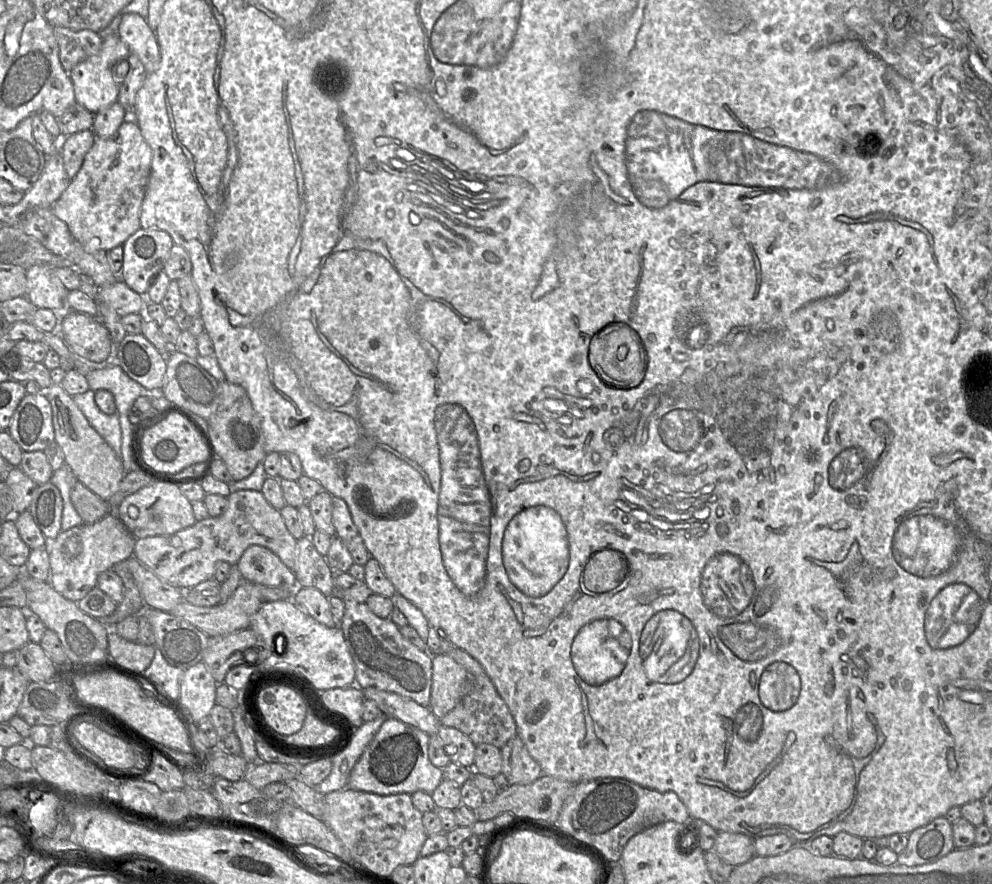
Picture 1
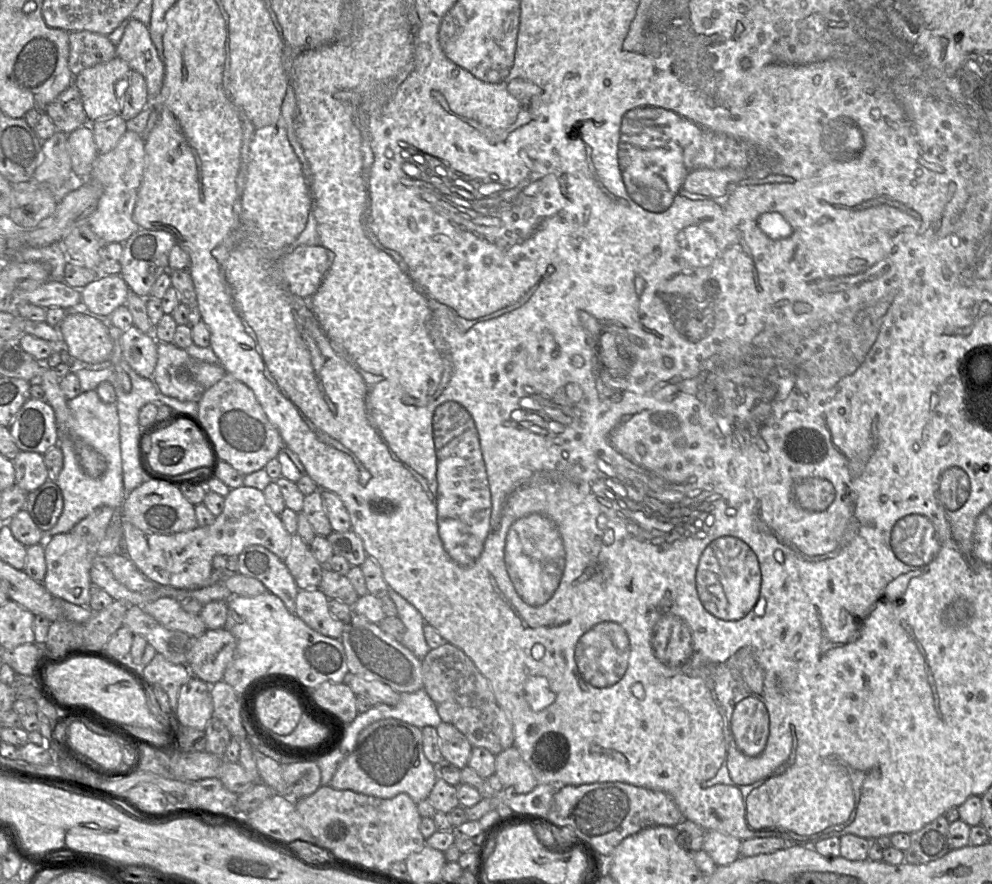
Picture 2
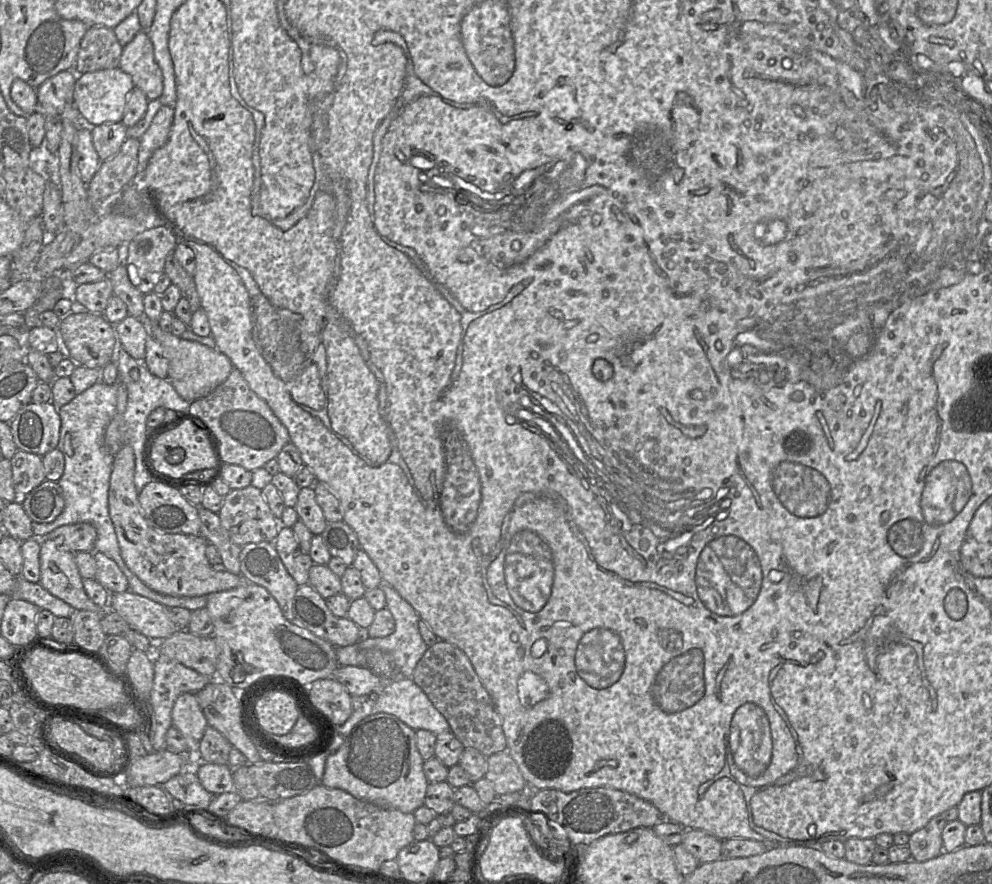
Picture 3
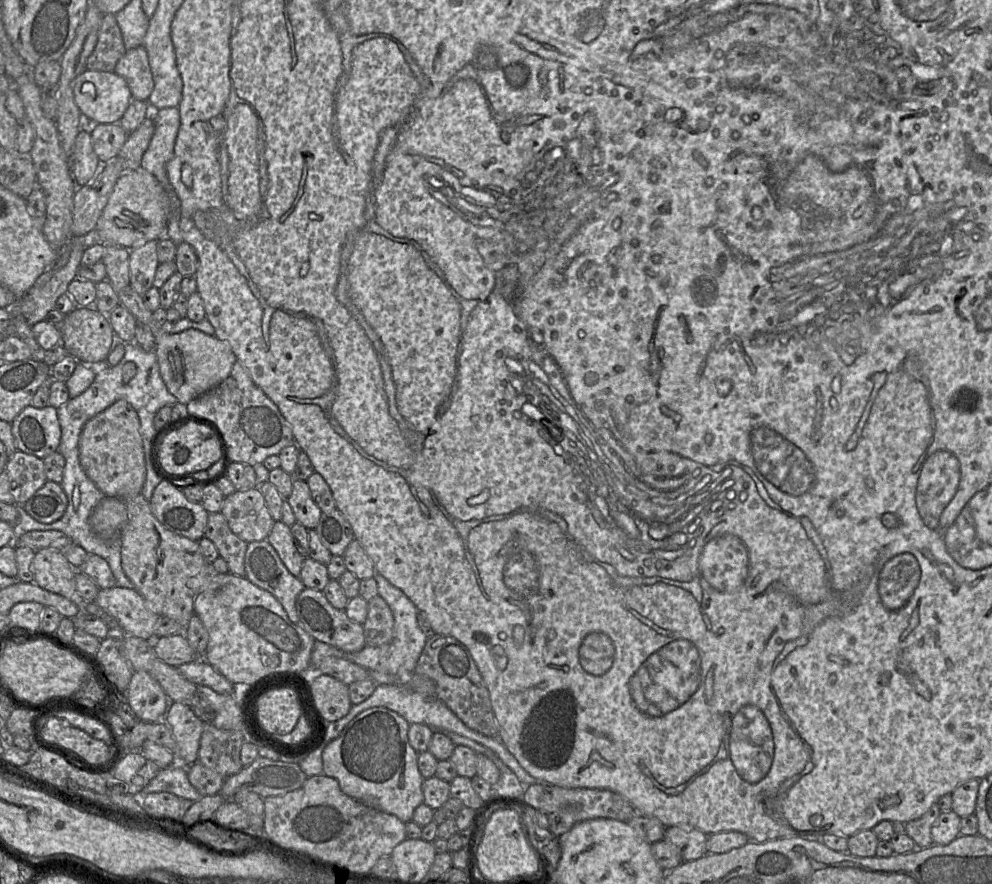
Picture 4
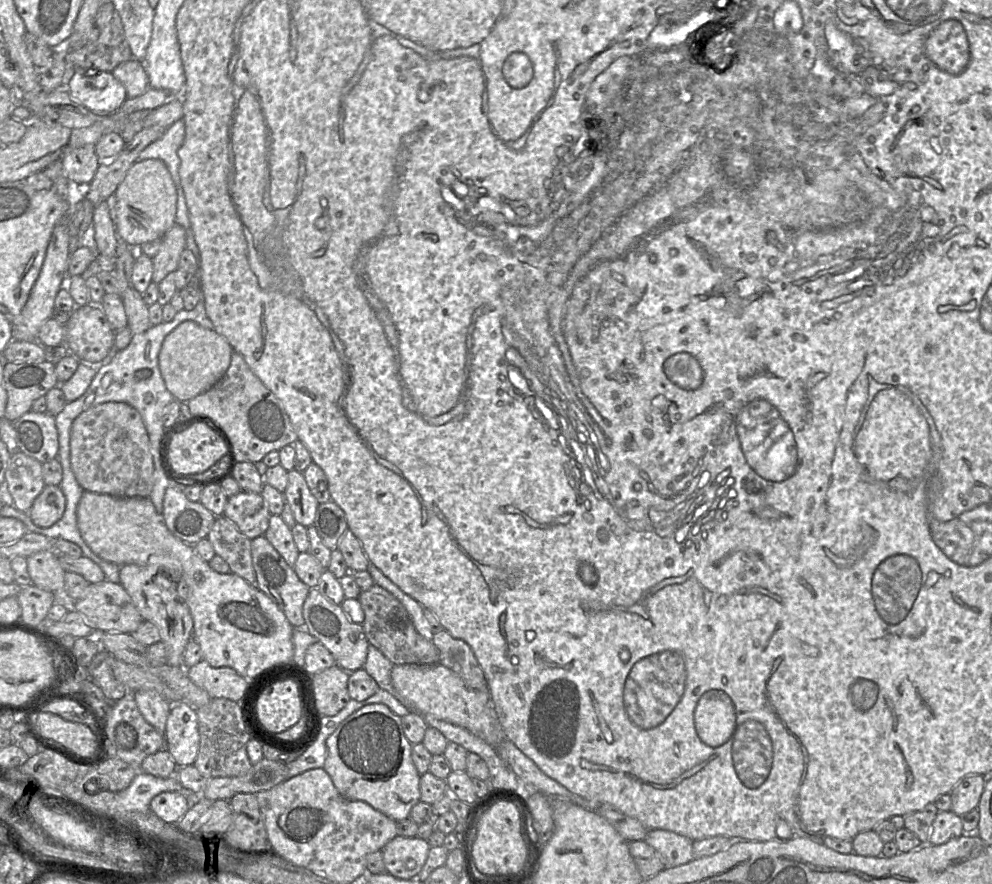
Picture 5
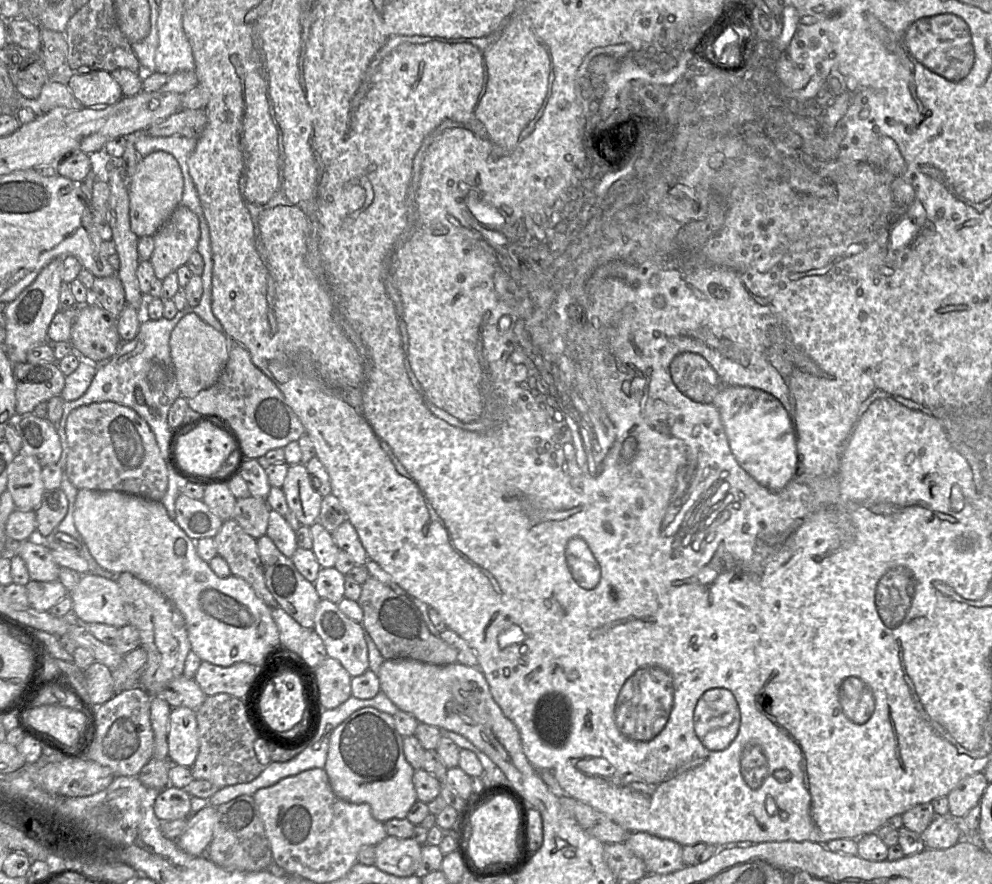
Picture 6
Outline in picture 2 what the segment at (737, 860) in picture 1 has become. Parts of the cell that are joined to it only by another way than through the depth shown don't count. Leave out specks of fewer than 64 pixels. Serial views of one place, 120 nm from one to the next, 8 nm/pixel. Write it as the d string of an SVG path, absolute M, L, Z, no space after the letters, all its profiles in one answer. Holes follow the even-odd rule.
M707 830L704 834L702 850L705 851L717 866L728 865L740 857L741 840L720 833Z

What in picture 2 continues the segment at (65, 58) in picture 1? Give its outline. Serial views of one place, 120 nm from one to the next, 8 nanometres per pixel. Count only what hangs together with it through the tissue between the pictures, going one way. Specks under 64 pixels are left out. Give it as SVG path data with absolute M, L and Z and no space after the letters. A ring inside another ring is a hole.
M90 31L69 32L68 66L73 80L82 70L115 58L115 49L106 35Z

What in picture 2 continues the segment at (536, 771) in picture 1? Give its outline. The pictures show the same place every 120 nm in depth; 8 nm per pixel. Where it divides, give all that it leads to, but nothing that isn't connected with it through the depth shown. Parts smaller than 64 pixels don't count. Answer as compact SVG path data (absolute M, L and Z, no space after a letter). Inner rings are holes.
M514 745L496 755L495 774L505 791L524 794L538 785L531 768Z

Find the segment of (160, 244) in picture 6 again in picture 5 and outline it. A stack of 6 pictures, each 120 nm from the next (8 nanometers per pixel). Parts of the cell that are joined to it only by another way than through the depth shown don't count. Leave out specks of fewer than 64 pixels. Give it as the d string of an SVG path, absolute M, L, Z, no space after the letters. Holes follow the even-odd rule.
M175 223L161 238L158 253L152 258L152 282L159 284L170 272L178 269L181 252L186 248L186 231Z

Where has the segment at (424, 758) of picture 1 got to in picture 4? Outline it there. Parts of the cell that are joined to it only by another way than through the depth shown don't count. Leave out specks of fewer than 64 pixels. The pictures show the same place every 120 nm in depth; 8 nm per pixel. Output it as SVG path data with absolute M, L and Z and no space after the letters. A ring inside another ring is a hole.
M371 707L355 716L337 738L327 744L322 753L323 774L337 780L342 792L357 802L395 815L403 822L412 820L414 810L424 802L422 777L418 768L418 753L408 740L409 723L385 707Z

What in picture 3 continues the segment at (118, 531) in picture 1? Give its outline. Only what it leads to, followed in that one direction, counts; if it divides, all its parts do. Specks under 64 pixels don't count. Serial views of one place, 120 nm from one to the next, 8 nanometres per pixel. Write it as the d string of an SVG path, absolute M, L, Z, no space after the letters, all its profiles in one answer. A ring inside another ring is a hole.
M42 540L39 583L52 595L76 610L105 612L87 595L83 578L75 561L75 553L58 546L53 540Z

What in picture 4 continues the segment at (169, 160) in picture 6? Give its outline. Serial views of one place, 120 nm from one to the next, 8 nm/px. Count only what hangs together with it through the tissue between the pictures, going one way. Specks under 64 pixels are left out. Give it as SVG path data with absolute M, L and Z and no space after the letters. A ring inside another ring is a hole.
M140 166L120 176L96 228L86 235L92 238L93 244L113 244L131 250L148 241L165 237L168 213L168 194L154 175Z

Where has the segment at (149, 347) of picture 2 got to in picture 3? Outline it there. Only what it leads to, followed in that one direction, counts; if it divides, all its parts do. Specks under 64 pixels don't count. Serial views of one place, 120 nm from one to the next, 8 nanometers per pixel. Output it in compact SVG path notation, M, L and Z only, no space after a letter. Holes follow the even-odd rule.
M127 315L115 325L115 330L121 348L134 359L144 360L146 341L150 336L146 321Z

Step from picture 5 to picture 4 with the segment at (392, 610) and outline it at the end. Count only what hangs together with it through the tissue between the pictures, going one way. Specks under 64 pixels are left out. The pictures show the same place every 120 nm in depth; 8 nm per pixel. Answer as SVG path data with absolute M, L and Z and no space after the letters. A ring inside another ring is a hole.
M379 594L368 601L368 613L363 628L367 646L388 644L394 637L392 610Z

